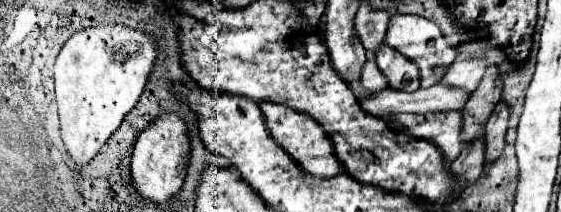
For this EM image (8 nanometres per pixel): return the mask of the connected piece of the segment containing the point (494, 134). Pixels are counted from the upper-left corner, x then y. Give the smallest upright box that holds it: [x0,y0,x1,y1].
[484,103,510,167]

